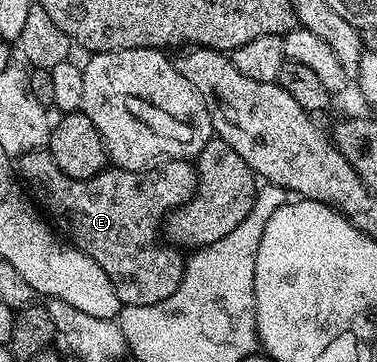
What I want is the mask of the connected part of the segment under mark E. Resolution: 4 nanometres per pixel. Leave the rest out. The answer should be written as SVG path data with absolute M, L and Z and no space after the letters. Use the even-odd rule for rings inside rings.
M44 148L30 151L28 154L23 154L21 156L21 178L23 179L23 183L27 185L30 197L34 199L34 201L36 198L36 200L40 202L38 205L41 207L42 213L46 215L56 227L59 225L60 228L71 237L68 238L70 245L76 247L76 249L80 250L85 256L89 256L105 273L107 273L107 275L109 275L120 303L122 303L123 306L148 306L149 304L157 304L161 300L173 296L173 292L177 292L177 288L183 279L183 267L185 265L184 255L179 255L182 253L180 253L176 247L165 244L164 239L160 237L160 235L159 239L156 231L162 231L164 229L165 219L171 211L176 210L179 206L184 206L187 200L195 195L199 184L199 176L196 167L194 165L191 167L191 165L192 163L187 160L167 160L158 168L151 168L146 172L108 168L104 170L102 174L98 174L92 178L70 178L69 176L65 176L65 172L61 172L61 168L57 168L57 160L53 160L50 149Z

